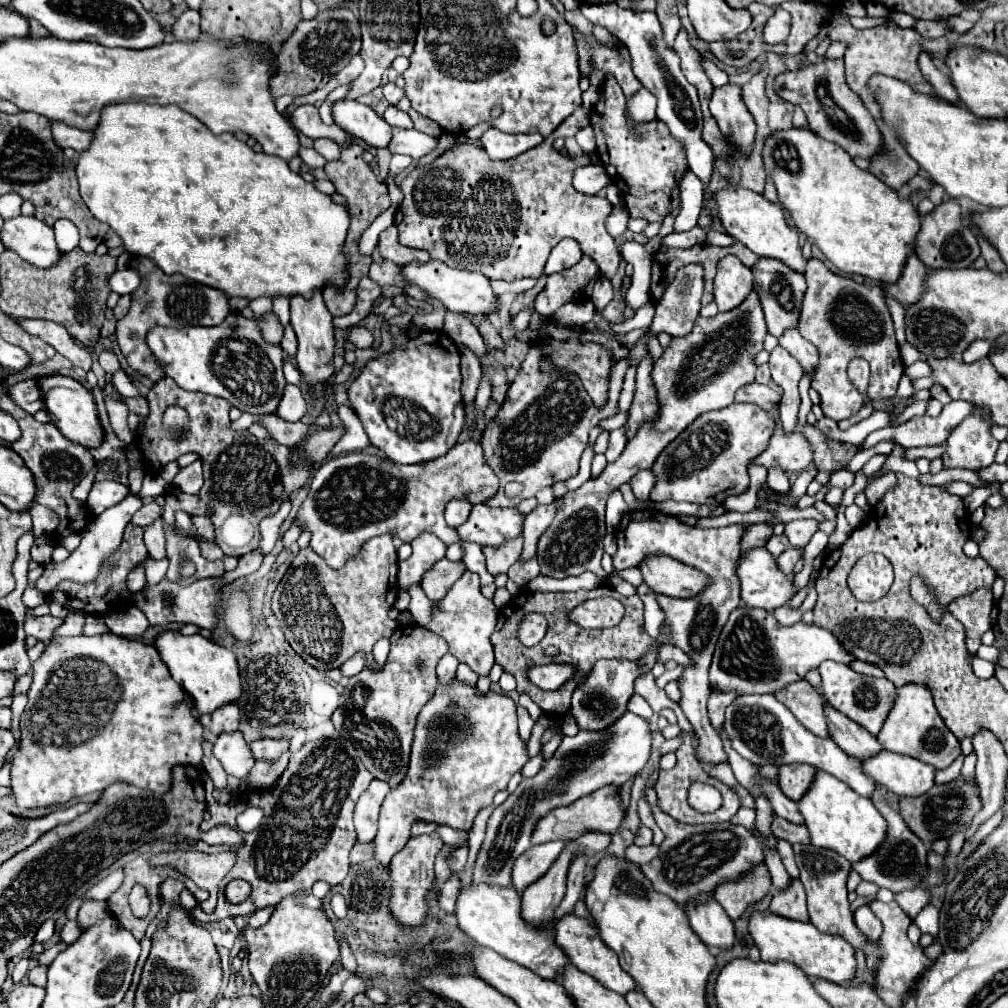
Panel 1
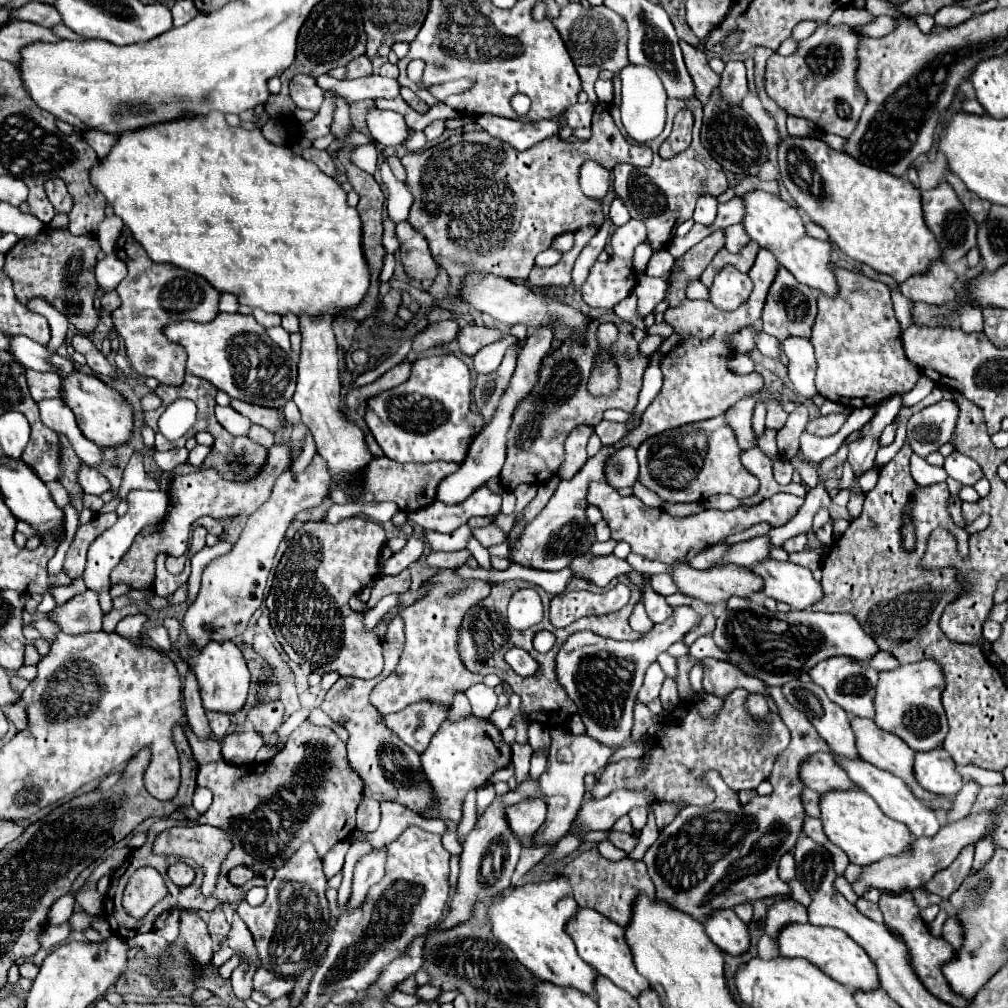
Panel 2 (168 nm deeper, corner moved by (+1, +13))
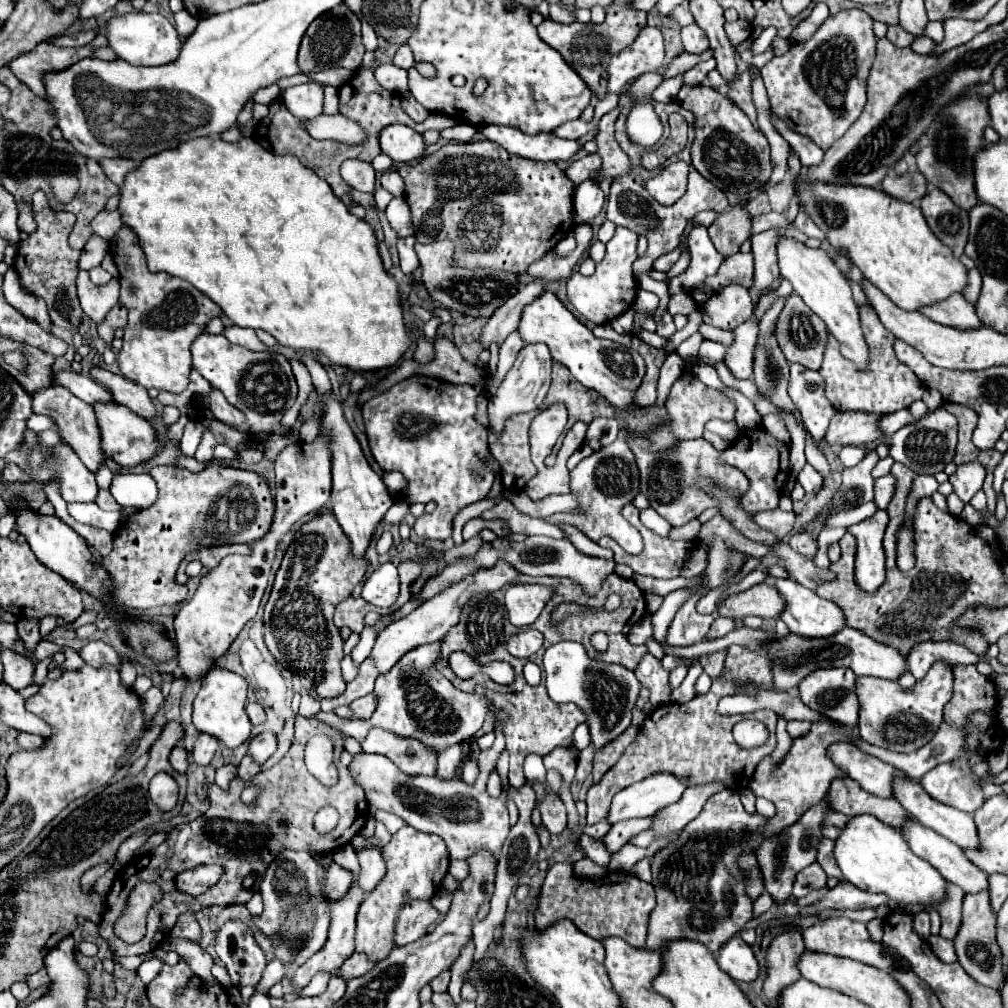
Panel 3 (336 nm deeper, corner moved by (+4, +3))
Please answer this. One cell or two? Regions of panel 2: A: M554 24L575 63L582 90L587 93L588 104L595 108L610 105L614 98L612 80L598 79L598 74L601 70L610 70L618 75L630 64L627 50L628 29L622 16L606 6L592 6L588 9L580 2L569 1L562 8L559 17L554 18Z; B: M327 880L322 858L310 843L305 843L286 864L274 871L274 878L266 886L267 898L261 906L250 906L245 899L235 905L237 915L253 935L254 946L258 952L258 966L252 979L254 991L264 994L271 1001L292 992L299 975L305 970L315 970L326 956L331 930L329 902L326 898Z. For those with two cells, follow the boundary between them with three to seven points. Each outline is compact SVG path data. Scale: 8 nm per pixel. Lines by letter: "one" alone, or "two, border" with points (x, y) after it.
A: two, border (597, 78), (593, 89), (601, 105)
B: two, border (258, 966), (266, 968), (283, 978), (295, 979)

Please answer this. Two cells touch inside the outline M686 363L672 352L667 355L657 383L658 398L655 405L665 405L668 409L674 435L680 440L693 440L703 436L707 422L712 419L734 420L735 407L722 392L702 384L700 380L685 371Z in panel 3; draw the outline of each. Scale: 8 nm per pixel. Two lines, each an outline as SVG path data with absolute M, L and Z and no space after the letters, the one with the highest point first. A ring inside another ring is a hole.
M676 351L667 355L666 361L659 373L657 383L658 398L655 405L665 405L666 397L668 396L668 393L670 393L672 384L674 384L676 379L685 372L685 367L685 361L676 353Z
M685 371L672 384L666 397L665 408L668 409L674 435L680 440L693 440L703 436L707 422L712 419L734 420L735 407L722 392L702 384L700 380Z

